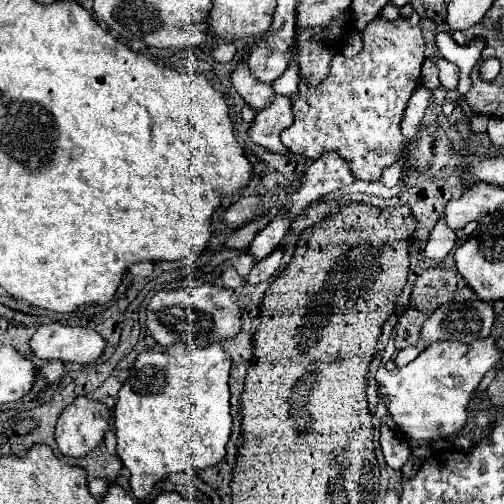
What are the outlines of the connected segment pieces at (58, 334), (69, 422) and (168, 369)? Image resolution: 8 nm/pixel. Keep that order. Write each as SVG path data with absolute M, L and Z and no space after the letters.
M54 322L40 326L30 346L38 358L88 364L102 356L106 340L96 330Z
M76 398L72 406L64 410L56 424L56 442L64 456L82 458L96 446L104 444L108 432L108 410L102 402Z
M174 344L166 352L148 350L136 358L130 368L130 376L118 392L118 402L114 408L114 428L118 440L116 454L130 470L130 488L136 498L146 498L154 484L166 476L190 474L196 478L196 472L216 466L226 456L226 442L232 430L228 390L230 364L230 354L224 352L220 344L206 348Z

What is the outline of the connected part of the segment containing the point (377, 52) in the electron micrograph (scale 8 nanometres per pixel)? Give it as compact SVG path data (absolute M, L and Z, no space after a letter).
M412 14L408 20L398 18L394 22L378 18L362 30L362 36L364 50L354 58L338 54L332 60L328 80L324 80L316 88L300 84L298 100L292 106L294 124L282 132L282 144L294 154L304 154L308 160L316 160L316 156L320 156L322 152L334 150L352 164L352 172L356 178L374 182L382 174L382 168L396 162L402 154L404 136L400 132L400 120L408 98L420 84L420 70L426 56L418 14Z

